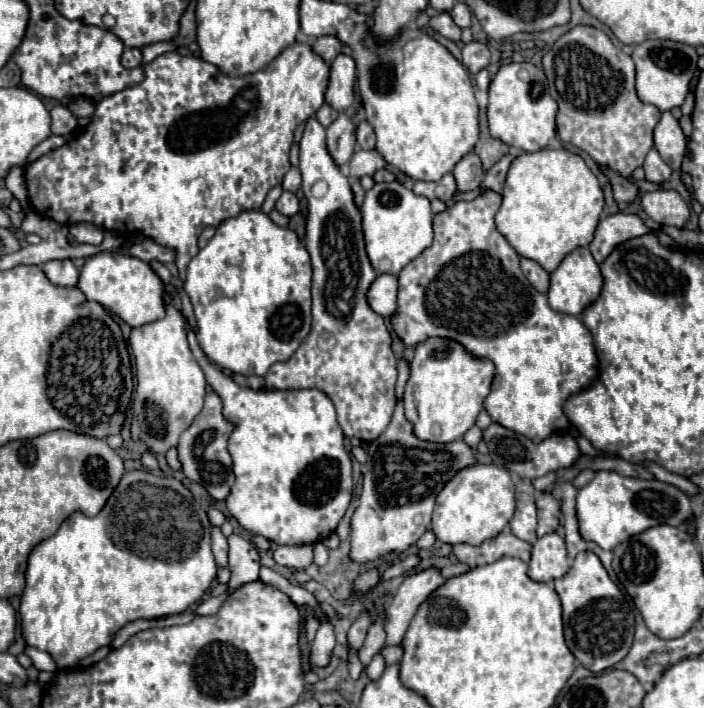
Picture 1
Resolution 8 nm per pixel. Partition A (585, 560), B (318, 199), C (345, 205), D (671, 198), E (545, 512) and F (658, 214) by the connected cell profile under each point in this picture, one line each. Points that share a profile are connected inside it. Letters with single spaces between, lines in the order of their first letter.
A
B C
D F
E

